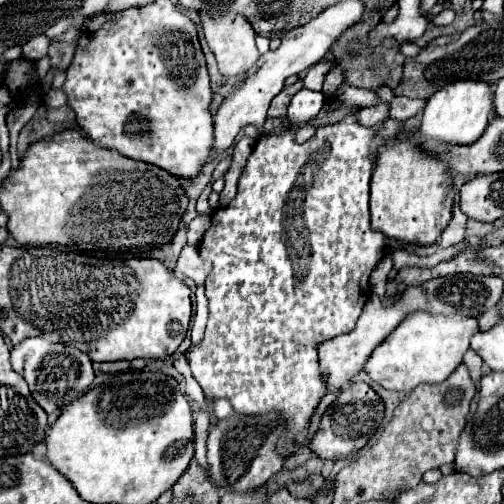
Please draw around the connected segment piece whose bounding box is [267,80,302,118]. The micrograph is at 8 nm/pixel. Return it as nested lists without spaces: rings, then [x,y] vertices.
[[[302,80],[296,82],[294,86],[284,86],[284,90],[272,100],[272,104],[268,109],[268,115],[272,118],[280,118],[287,115],[287,108],[292,100],[292,97],[302,88]]]

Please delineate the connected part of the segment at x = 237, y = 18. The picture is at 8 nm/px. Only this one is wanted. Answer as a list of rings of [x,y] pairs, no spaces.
[[[226,12],[224,16],[204,14],[204,16],[200,16],[200,20],[202,20],[202,28],[204,28],[204,34],[206,34],[208,46],[218,60],[220,72],[224,76],[244,76],[244,74],[248,74],[248,70],[256,64],[260,54],[258,54],[258,48],[254,44],[256,32],[250,26],[250,22],[246,20],[246,16],[242,16],[238,12]]]

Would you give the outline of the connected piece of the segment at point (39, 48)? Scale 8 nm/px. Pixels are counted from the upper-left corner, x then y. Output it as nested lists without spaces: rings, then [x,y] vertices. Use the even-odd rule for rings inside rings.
[[[44,34],[34,36],[22,46],[22,58],[30,58],[36,62],[48,54],[48,46],[50,46],[50,40]]]

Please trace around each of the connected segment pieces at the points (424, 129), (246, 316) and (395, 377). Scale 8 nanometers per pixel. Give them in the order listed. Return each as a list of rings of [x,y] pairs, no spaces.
[[[458,80],[448,82],[440,88],[432,98],[428,98],[424,108],[424,118],[420,124],[420,134],[432,140],[456,142],[456,144],[472,144],[476,142],[488,126],[488,116],[492,112],[492,92],[490,84],[480,80]]]
[[[356,114],[346,116],[338,124],[318,128],[316,134],[304,144],[294,142],[294,130],[296,128],[298,126],[292,124],[290,130],[284,136],[268,134],[268,136],[262,136],[256,142],[256,146],[254,146],[254,150],[248,158],[248,164],[244,166],[244,170],[240,174],[238,194],[234,196],[234,200],[226,208],[218,208],[212,214],[212,226],[206,230],[202,242],[200,242],[200,256],[204,260],[212,262],[212,272],[208,274],[206,284],[204,284],[210,316],[208,316],[208,326],[206,326],[204,340],[200,344],[190,346],[190,350],[188,350],[192,376],[198,380],[198,384],[202,386],[206,396],[226,398],[226,400],[230,400],[230,404],[234,406],[236,412],[242,412],[242,414],[248,414],[248,416],[278,410],[288,420],[288,434],[286,434],[286,438],[282,438],[278,442],[278,452],[282,452],[282,454],[286,454],[294,434],[300,432],[302,428],[306,428],[314,408],[318,406],[320,398],[326,392],[326,382],[324,382],[324,378],[320,374],[320,368],[318,368],[318,344],[322,344],[326,340],[332,340],[340,334],[348,334],[356,326],[356,320],[358,320],[358,316],[360,316],[360,312],[362,312],[362,308],[364,308],[364,304],[370,296],[368,288],[366,288],[368,276],[374,270],[374,266],[380,262],[380,258],[384,256],[384,246],[386,246],[386,236],[380,234],[380,232],[374,232],[370,228],[370,208],[368,208],[368,200],[370,200],[368,184],[370,184],[372,168],[374,168],[368,146],[370,146],[370,140],[376,132],[372,128],[360,126],[356,122]]]
[[[412,312],[406,316],[396,330],[390,332],[386,340],[382,340],[370,358],[364,364],[364,372],[388,390],[412,392],[418,384],[438,384],[444,382],[462,362],[462,356],[470,348],[470,338],[478,332],[478,322],[474,318],[462,314],[436,314],[430,316],[426,312]]]

